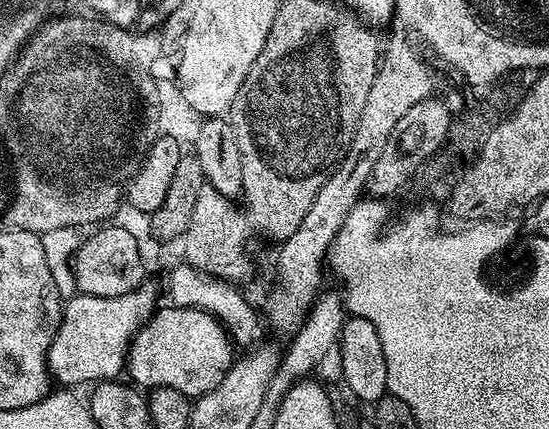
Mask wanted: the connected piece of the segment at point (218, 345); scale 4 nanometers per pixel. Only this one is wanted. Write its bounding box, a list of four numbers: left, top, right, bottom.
[125,307,236,398]

